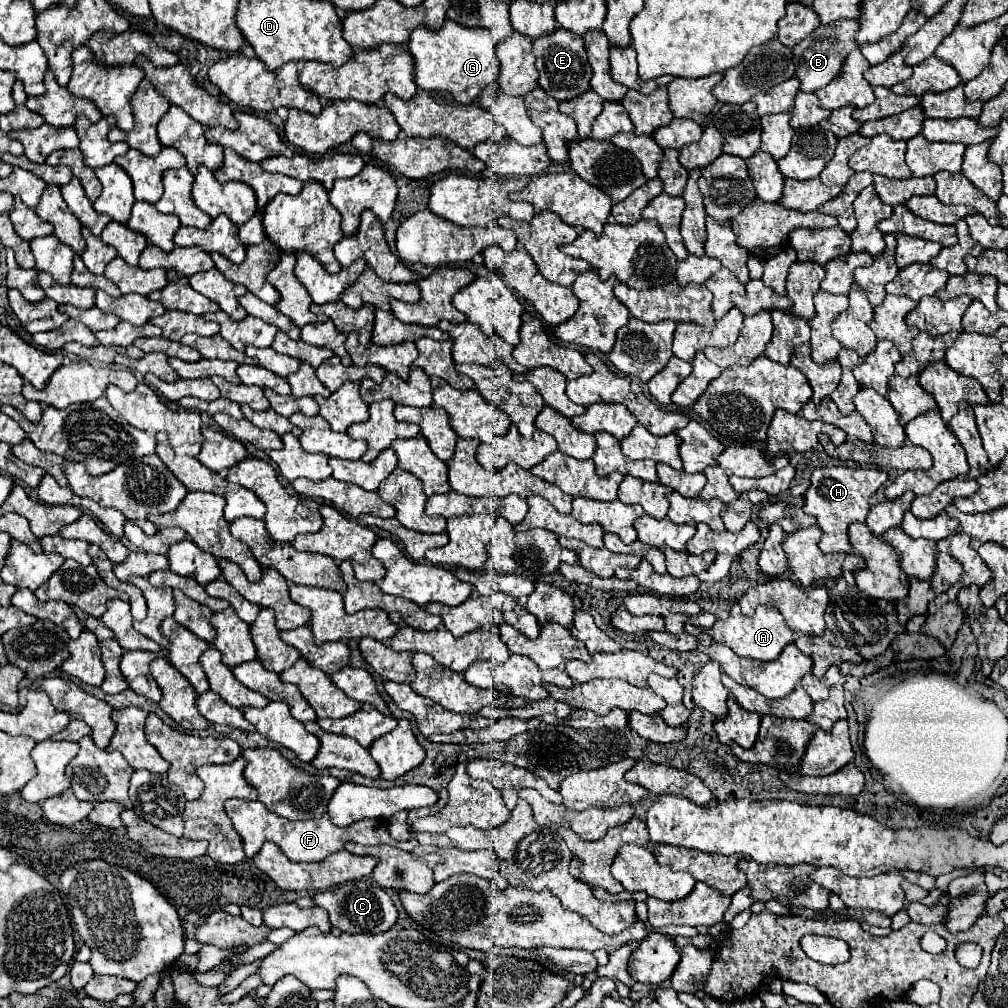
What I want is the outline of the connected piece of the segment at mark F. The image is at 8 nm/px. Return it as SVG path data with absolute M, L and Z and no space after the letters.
M227 800L225 802L225 812L227 816L231 818L233 822L233 828L239 832L239 836L243 838L243 844L245 844L245 854L247 858L253 858L259 848L263 846L265 840L271 840L275 842L289 860L293 862L321 862L325 860L327 856L343 850L345 842L353 840L353 842L359 842L359 844L389 844L389 846L397 846L401 850L413 850L419 842L415 838L407 840L407 842L397 842L389 836L387 832L387 824L383 820L359 820L351 826L345 826L345 828L339 828L339 826L333 826L331 820L329 820L329 814L323 814L321 818L313 818L313 820L287 820L287 818L281 818L273 812L269 812L265 808L265 804L261 804L259 800L257 802L247 802L247 800Z

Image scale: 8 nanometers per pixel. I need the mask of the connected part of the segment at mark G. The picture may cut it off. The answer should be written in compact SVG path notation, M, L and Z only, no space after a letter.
M445 20L443 28L435 32L429 28L415 28L407 46L415 60L415 84L425 92L451 98L457 104L473 104L481 92L497 80L497 44L485 28L463 28L451 20Z

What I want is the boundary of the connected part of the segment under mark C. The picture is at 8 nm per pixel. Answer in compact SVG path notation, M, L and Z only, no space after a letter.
M371 878L347 882L335 890L319 892L319 894L315 894L313 900L317 906L321 906L323 910L329 912L329 920L331 920L333 928L339 928L345 934L381 934L381 932L391 930L399 916L391 896L383 888L375 886L375 882Z

